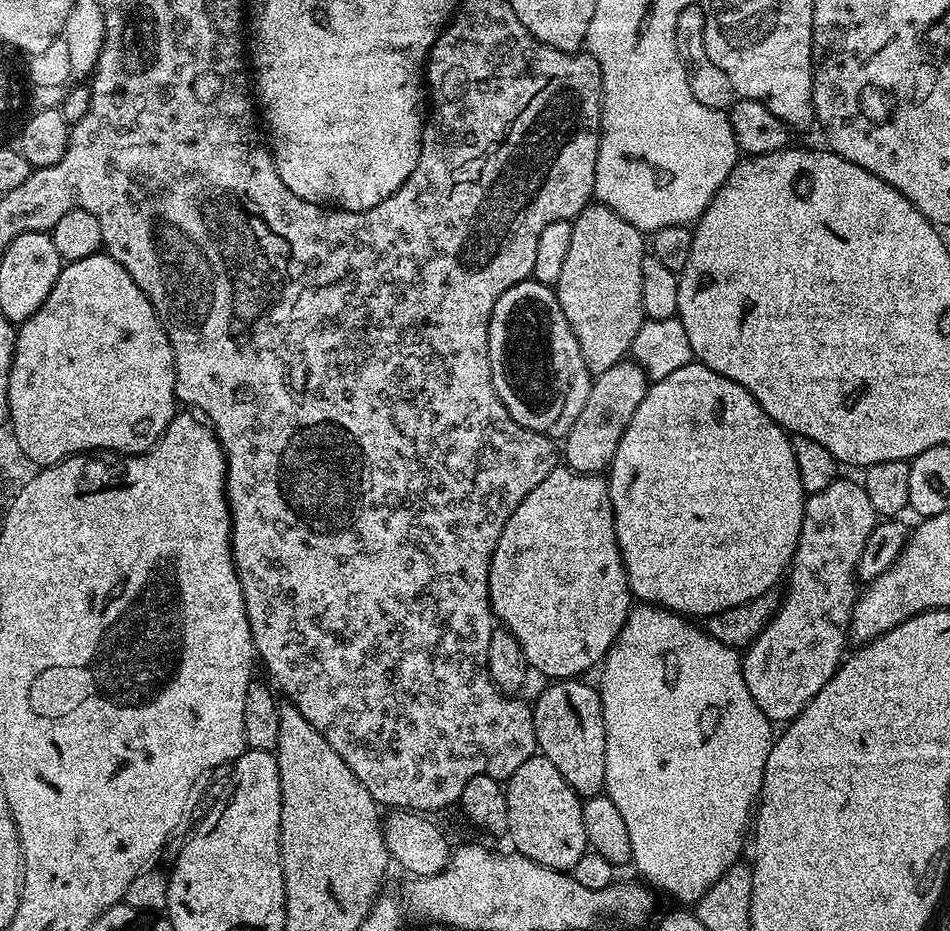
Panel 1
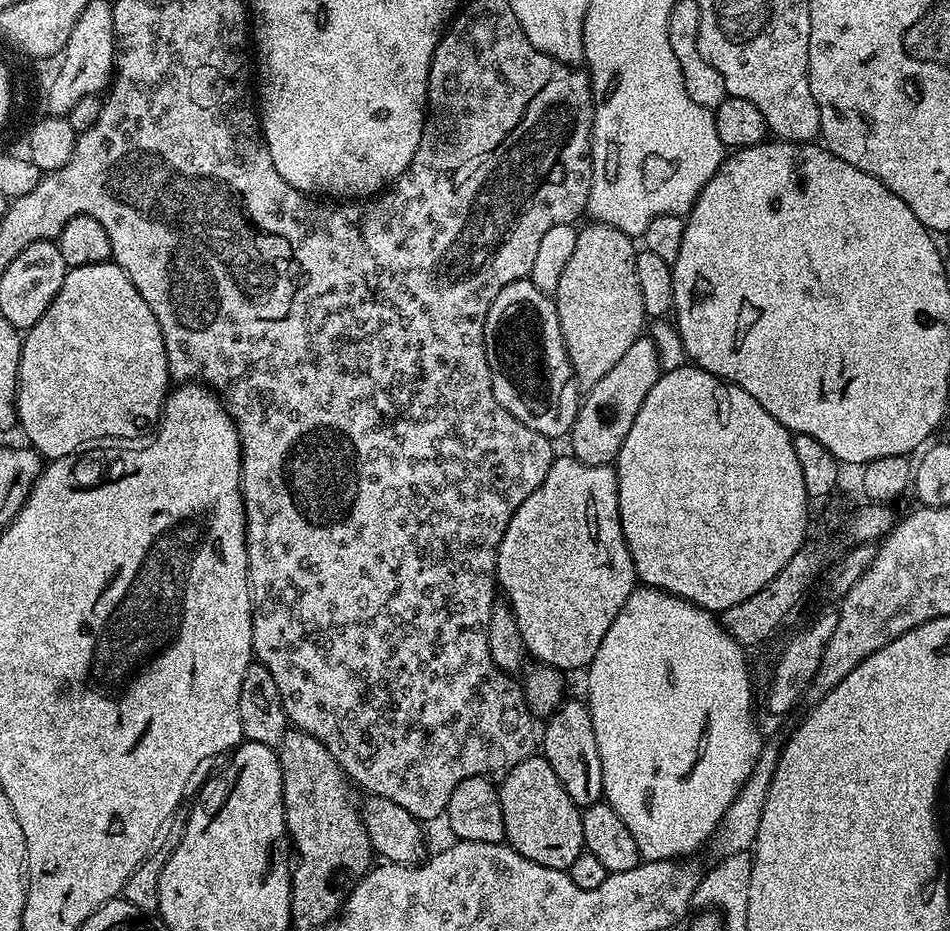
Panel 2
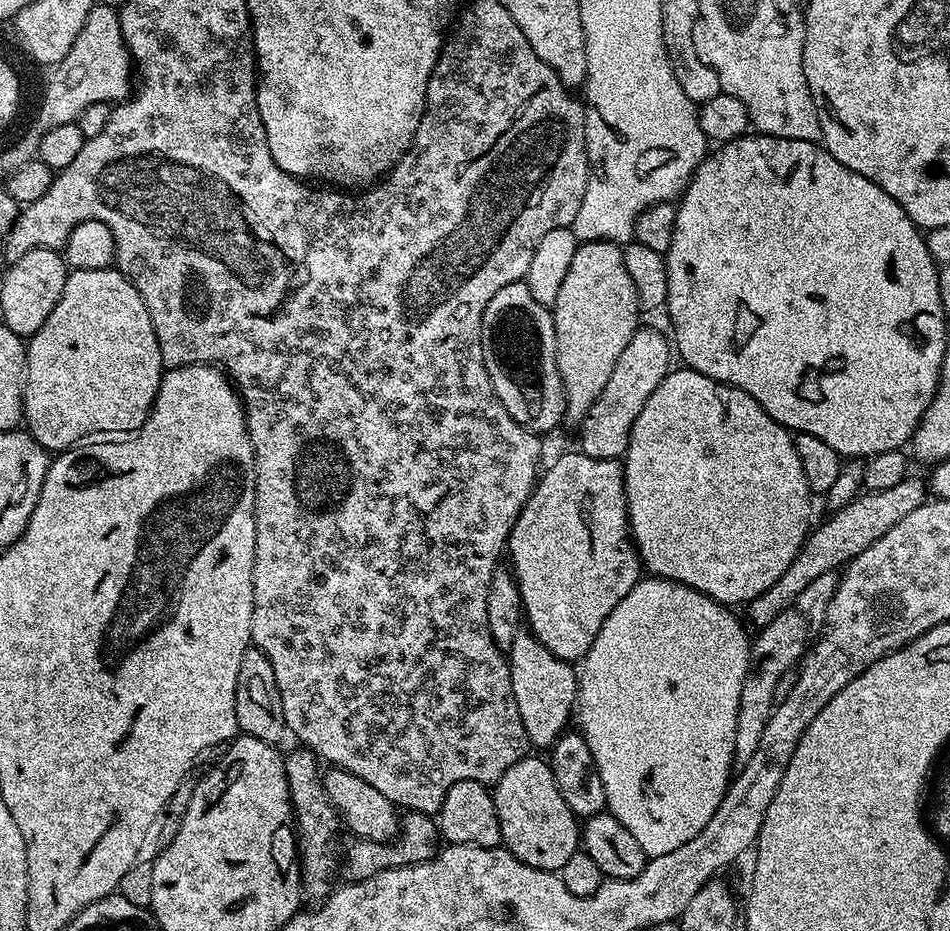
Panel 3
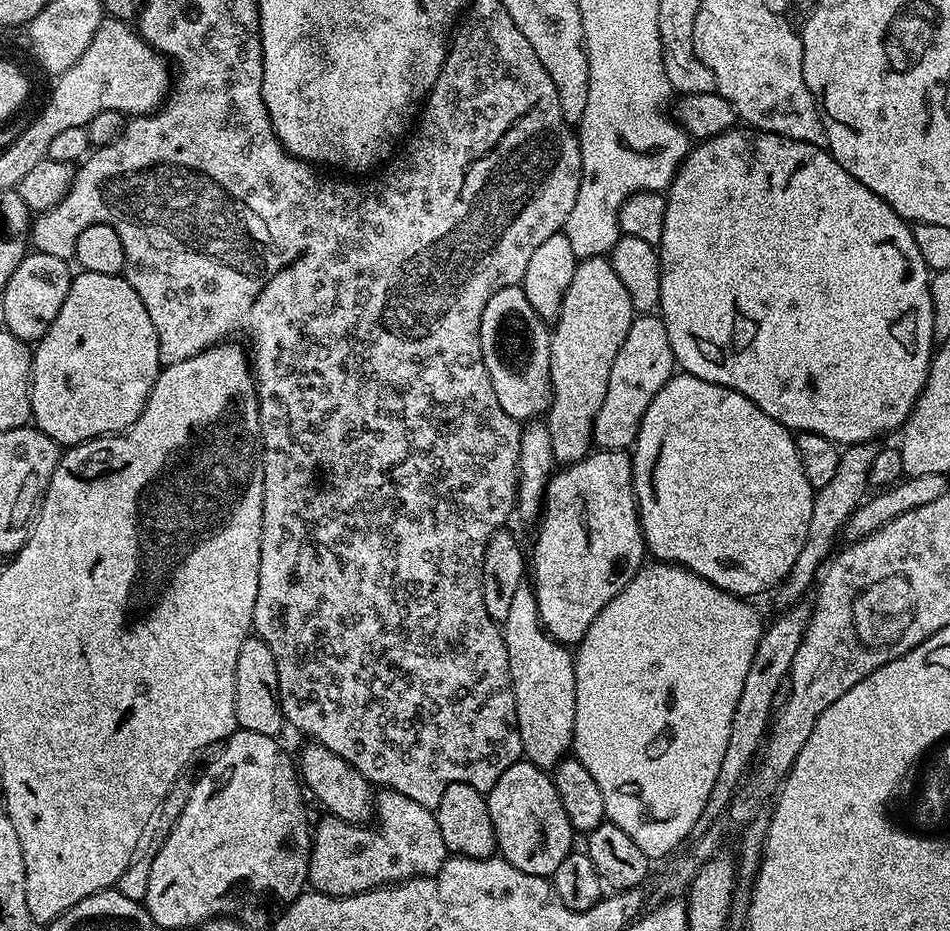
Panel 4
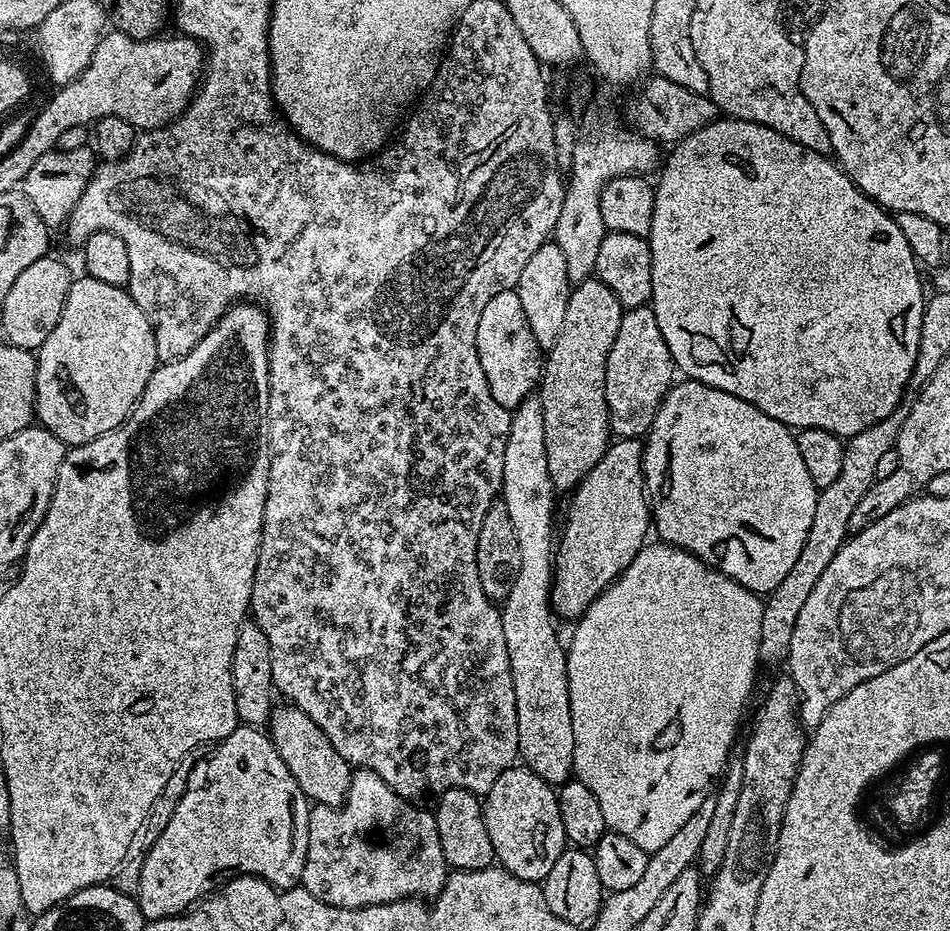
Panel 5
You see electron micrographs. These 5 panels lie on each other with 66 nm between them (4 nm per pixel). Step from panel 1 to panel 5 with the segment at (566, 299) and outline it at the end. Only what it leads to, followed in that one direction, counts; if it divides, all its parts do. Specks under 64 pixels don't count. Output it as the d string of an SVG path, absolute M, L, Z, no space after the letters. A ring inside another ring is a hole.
M589 278L573 287L570 298L566 302L566 318L562 321L562 334L558 334L558 342L547 349L538 395L542 422L546 426L546 470L550 474L550 482L557 493L571 493L594 466L602 458L610 443L608 427L608 407L606 406L606 358L614 346L614 337L618 334L618 326L622 322L625 309L618 302L614 290L600 280Z

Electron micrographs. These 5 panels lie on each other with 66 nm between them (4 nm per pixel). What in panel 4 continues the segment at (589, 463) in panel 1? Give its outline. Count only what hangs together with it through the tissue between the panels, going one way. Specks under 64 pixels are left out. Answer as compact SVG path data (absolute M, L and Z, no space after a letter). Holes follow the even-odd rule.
M656 314L637 315L626 334L626 340L622 342L622 346L618 346L614 366L610 366L606 398L602 398L602 410L598 410L594 418L593 445L606 452L631 449L636 442L642 418L650 402L654 402L654 394L658 394L658 390L666 386L677 368L664 321Z

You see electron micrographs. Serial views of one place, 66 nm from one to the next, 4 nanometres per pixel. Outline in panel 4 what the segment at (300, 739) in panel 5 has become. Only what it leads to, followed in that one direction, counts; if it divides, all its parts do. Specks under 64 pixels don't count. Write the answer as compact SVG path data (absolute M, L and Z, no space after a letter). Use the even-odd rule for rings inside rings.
M308 742L300 752L300 760L298 756L298 775L310 796L312 791L313 798L325 808L325 813L358 825L373 819L374 790L370 781L357 768L350 766L346 758L338 758L338 754L331 752L326 746Z

